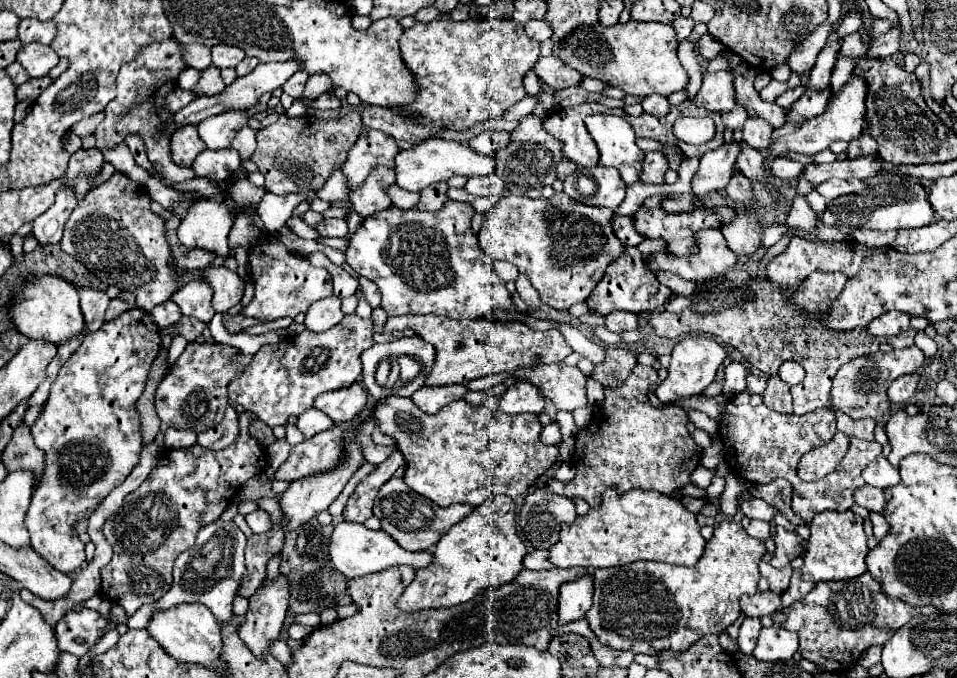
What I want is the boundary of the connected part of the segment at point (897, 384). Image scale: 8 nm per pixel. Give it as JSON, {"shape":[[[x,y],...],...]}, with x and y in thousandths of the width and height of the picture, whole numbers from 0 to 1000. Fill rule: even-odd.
{"shape":[[[958,550],[937,556],[937,559],[931,565],[929,577],[927,577],[929,591],[933,591],[933,594],[946,594],[950,586],[954,586],[954,583],[956,583],[960,559],[962,559],[962,556],[960,556]]]}

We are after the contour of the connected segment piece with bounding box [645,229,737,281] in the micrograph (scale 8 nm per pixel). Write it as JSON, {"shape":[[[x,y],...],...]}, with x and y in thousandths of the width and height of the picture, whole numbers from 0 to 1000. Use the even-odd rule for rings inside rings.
{"shape":[[[737,338],[728,344],[730,373],[707,379],[707,376],[680,376],[674,382],[676,394],[687,400],[703,400],[714,412],[741,414],[768,394],[770,376],[760,364],[758,350],[751,338]]]}

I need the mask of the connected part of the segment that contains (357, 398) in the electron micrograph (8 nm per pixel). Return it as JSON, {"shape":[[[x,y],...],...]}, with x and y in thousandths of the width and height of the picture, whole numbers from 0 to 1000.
{"shape":[[[369,565],[367,571],[344,577],[329,588],[329,600],[344,612],[350,624],[367,621],[383,594],[383,580],[375,565]]]}

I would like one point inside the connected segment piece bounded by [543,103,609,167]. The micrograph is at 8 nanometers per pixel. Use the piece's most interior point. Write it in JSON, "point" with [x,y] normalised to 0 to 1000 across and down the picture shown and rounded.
{"point":[592,184]}

